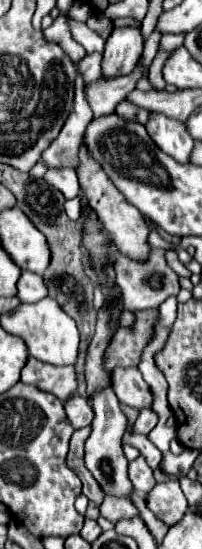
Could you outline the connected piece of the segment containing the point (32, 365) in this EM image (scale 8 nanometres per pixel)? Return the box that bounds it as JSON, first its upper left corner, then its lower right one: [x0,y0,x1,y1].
[20,358,78,402]

